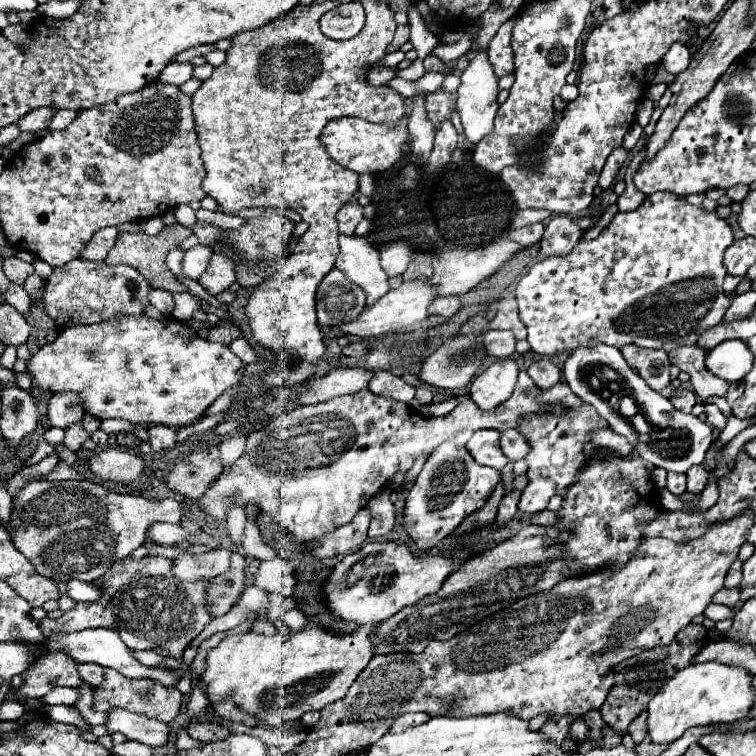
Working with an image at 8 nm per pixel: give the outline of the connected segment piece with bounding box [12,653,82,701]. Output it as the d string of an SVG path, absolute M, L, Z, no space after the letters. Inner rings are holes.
M64 653L46 655L28 671L24 671L22 679L24 679L24 685L16 691L12 689L12 695L16 701L44 697L48 693L48 687L54 687L54 685L76 687L82 683L78 675L78 663Z

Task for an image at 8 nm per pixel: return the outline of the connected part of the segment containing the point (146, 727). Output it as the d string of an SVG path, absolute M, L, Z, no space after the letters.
M120 709L108 711L106 729L110 733L122 731L130 741L140 741L150 747L164 745L172 733L172 729L158 719L150 719L150 717L136 715L130 711L120 711Z

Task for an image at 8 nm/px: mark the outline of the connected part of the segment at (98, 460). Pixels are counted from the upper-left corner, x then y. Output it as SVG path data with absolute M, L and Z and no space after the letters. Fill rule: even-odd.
M108 449L90 459L90 469L100 481L130 485L144 471L144 461L126 449Z

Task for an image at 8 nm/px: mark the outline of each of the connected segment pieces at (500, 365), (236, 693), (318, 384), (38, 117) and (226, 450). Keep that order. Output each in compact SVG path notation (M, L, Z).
M512 359L496 361L472 381L470 397L482 411L490 411L512 395L516 379L518 379L516 361Z
M314 621L300 633L290 631L284 639L264 637L254 631L246 635L228 635L206 655L206 669L200 677L210 705L230 699L256 717L260 725L280 727L298 721L308 711L320 711L342 699L360 671L374 657L374 639L370 633L376 625L362 625L352 635L332 635Z
M334 369L326 377L310 379L310 389L300 397L300 403L314 405L338 395L358 393L368 387L372 375L374 373L366 369Z
M40 107L40 109L30 111L28 115L24 115L16 125L20 127L20 131L40 131L40 129L48 129L54 113L56 111L50 109L50 107Z
M243 435L230 437L226 441L220 443L220 461L222 461L222 467L230 467L236 463L236 459L244 453L246 447L247 438Z

